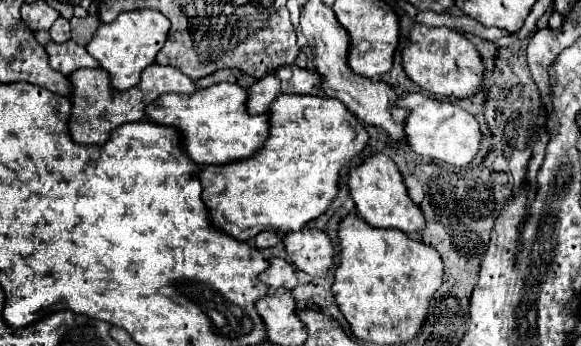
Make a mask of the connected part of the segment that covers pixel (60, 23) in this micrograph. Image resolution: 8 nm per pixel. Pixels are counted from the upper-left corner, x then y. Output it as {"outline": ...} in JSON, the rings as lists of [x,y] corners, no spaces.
{"outline":[[[58,18],[54,26],[50,28],[50,36],[54,42],[66,42],[70,40],[70,22],[64,18]]]}

